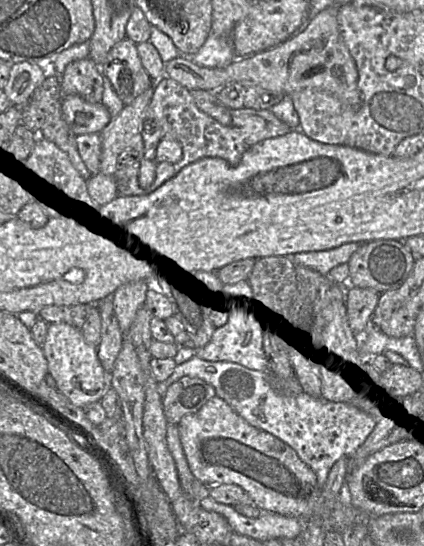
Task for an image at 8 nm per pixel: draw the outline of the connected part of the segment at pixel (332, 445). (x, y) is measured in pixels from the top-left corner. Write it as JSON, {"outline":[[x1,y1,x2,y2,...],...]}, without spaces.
{"outline":[[196,354,177,364,169,377,158,383,157,391,161,397,172,383,183,376,200,378,212,385,216,396,225,400,250,425,272,434,294,449,314,471,321,488,334,463,353,455,369,436,375,422,374,417,347,401,331,402,304,392,285,395,275,388,268,371,249,369,229,361,208,361]]}

